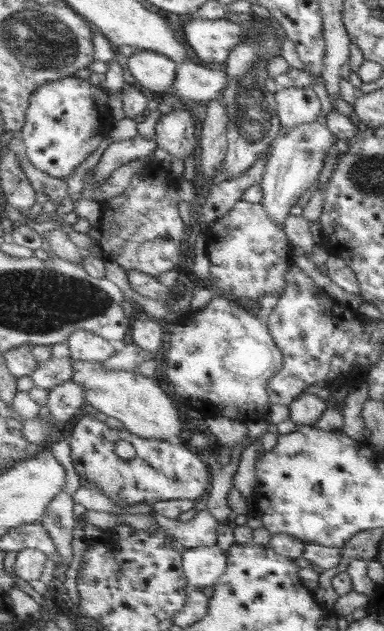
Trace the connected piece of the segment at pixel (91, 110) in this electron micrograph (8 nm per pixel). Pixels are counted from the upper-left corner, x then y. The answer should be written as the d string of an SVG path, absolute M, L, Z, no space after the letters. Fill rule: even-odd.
M75 75L39 87L33 94L26 127L20 132L31 162L55 178L71 176L115 128L116 120L109 109L110 96L109 91L105 92L105 84L95 85Z

